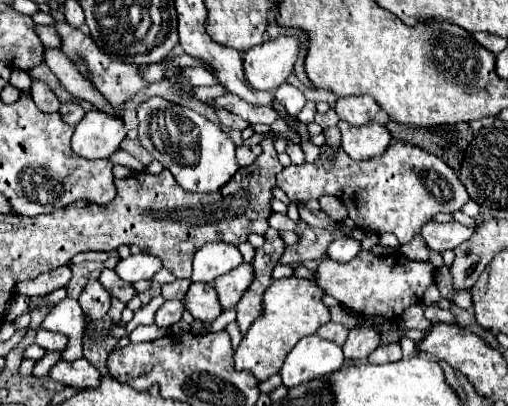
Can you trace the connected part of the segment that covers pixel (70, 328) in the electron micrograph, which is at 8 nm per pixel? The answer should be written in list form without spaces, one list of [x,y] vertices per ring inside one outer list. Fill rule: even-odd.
[[[65,297],[61,299],[53,311],[45,317],[45,321],[39,325],[39,329],[47,329],[47,331],[57,331],[69,337],[69,345],[63,351],[63,359],[65,361],[73,361],[83,357],[83,329],[85,329],[85,321],[83,321],[83,309],[79,307],[77,299]]]

